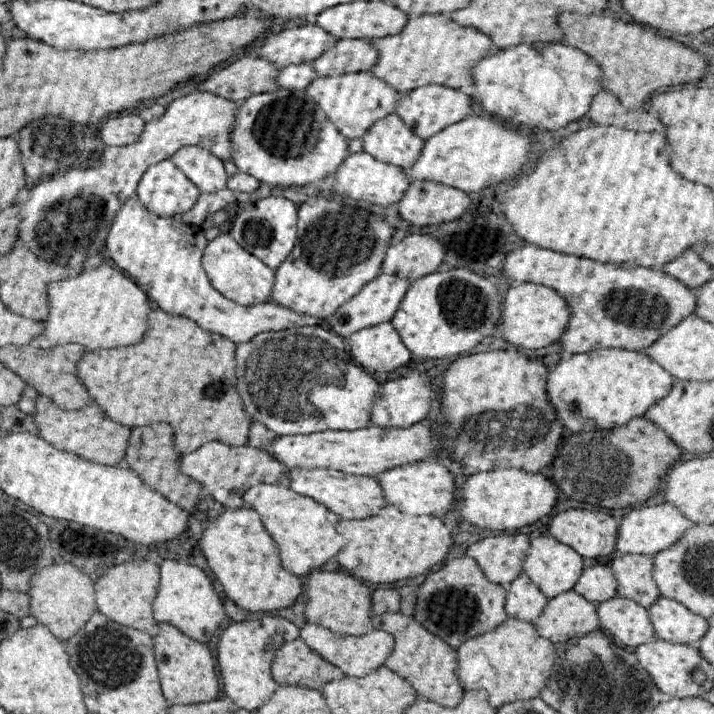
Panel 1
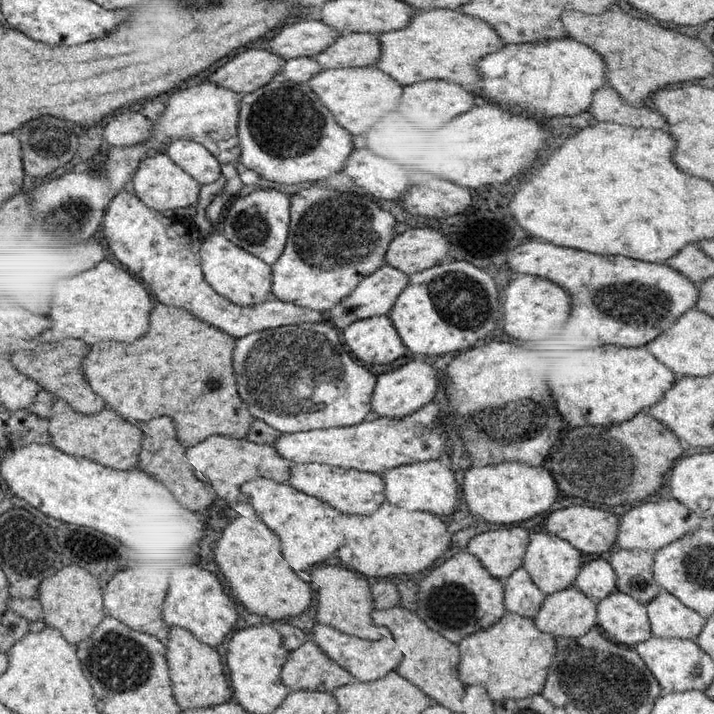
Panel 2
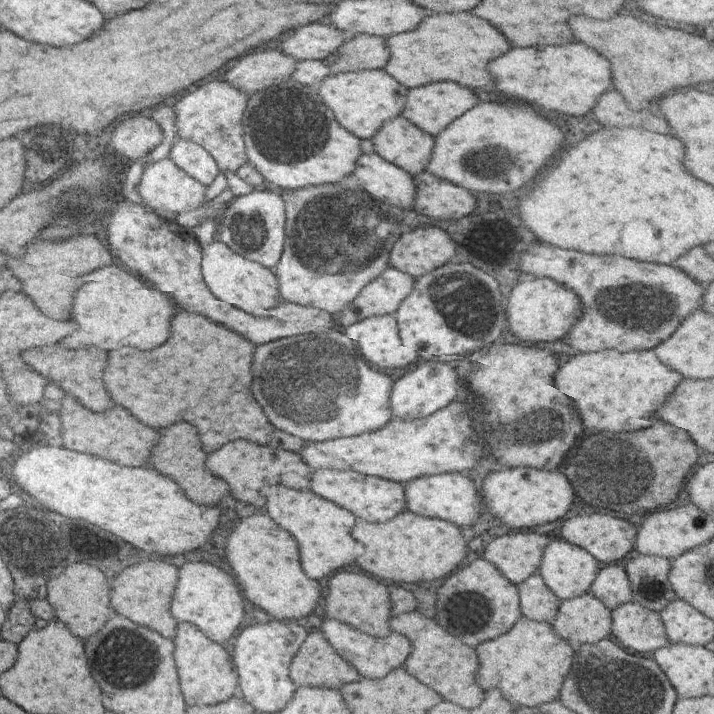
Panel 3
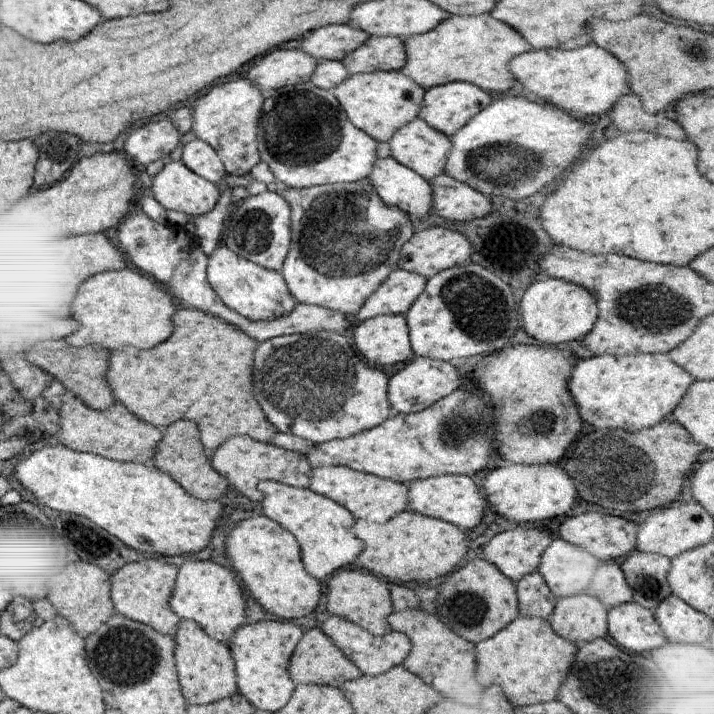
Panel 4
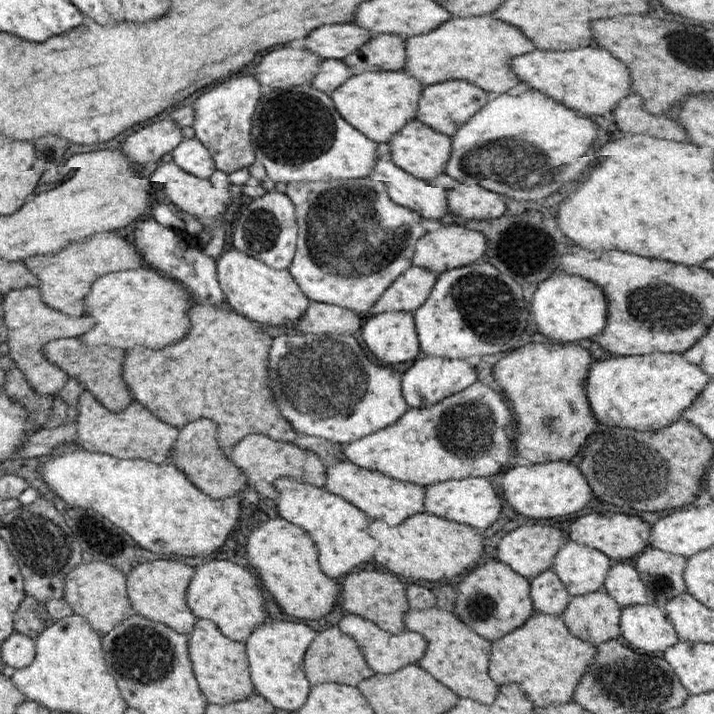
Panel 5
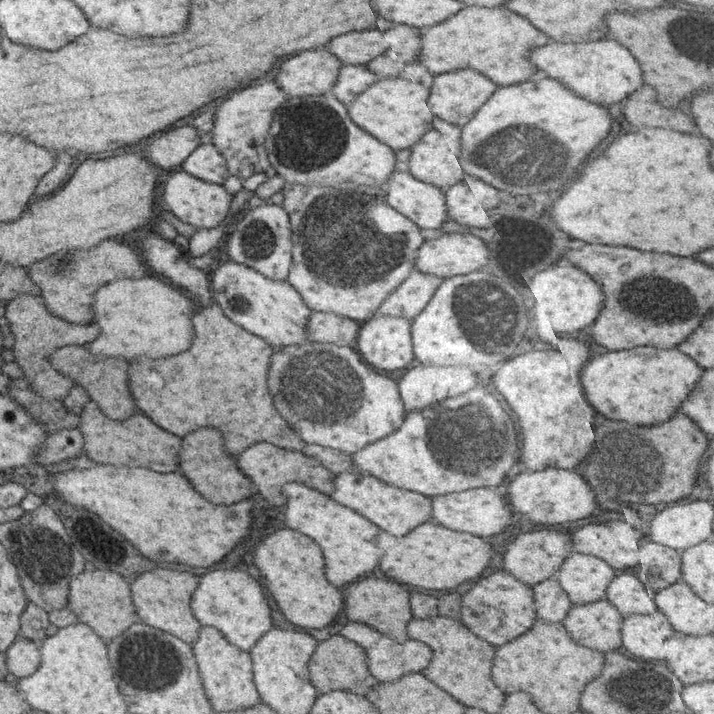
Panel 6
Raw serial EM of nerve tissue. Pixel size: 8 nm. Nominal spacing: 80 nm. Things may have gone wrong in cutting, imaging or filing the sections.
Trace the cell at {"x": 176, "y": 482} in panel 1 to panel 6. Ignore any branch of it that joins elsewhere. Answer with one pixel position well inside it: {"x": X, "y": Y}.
{"x": 216, "y": 475}

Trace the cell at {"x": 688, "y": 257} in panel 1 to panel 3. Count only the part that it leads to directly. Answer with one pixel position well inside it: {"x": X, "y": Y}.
{"x": 697, "y": 262}

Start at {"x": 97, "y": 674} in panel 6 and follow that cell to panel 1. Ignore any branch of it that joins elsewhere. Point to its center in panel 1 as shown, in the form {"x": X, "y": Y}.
{"x": 33, "y": 678}

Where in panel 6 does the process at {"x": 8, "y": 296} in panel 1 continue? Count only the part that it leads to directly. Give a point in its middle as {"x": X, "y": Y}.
{"x": 69, "y": 283}

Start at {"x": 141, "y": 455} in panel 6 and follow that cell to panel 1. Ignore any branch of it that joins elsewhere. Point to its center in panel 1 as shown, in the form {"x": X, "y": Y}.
{"x": 88, "y": 433}

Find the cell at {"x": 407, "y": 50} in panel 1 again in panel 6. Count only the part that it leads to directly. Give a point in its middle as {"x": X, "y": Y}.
{"x": 494, "y": 41}

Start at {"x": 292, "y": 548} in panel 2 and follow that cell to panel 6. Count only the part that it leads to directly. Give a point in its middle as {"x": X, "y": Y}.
{"x": 348, "y": 542}

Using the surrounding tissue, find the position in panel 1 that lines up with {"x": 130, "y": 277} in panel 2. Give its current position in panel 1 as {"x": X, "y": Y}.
{"x": 135, "y": 282}

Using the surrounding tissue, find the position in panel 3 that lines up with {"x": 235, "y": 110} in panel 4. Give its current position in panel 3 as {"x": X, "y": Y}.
{"x": 228, "y": 108}

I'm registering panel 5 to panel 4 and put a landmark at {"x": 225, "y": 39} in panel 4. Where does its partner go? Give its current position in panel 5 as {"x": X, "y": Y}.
{"x": 217, "y": 40}

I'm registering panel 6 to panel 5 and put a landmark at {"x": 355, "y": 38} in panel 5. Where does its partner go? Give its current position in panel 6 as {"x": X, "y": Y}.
{"x": 366, "y": 45}

